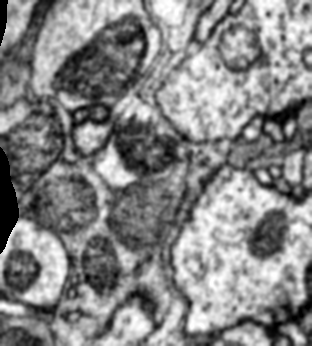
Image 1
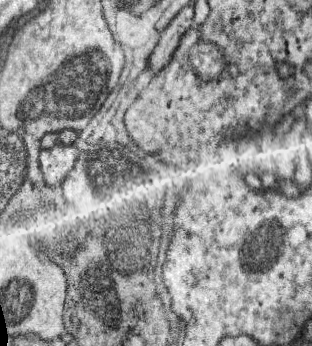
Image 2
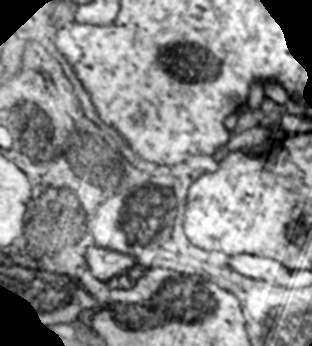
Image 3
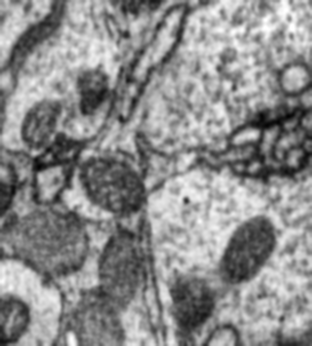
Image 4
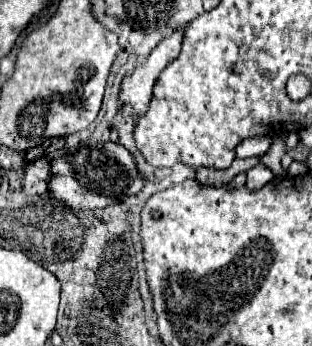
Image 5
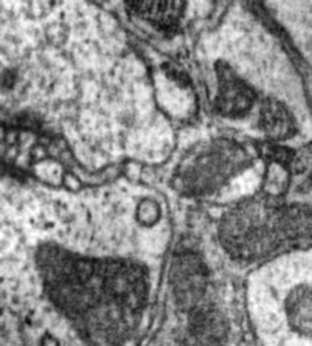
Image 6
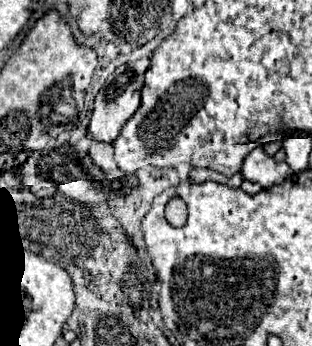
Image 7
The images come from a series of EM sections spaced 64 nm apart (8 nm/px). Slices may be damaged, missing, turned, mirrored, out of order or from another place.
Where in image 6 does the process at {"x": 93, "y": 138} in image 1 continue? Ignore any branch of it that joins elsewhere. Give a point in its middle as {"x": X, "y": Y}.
{"x": 275, "y": 181}

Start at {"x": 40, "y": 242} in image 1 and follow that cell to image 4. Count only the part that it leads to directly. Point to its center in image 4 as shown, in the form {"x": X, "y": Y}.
{"x": 11, "y": 308}

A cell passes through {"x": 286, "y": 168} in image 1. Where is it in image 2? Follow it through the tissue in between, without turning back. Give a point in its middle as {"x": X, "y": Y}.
{"x": 287, "y": 162}

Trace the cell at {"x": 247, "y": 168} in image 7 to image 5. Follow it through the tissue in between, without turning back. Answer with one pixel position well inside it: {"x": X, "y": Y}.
{"x": 258, "y": 177}

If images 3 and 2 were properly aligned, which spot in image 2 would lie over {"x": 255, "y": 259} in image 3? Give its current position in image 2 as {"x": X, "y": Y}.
{"x": 159, "y": 67}

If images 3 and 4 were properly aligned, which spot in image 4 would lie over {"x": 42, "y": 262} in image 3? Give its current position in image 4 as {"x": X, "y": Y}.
{"x": 13, "y": 220}

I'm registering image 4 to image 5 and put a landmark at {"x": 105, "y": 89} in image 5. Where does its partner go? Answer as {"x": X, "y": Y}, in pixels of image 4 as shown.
{"x": 108, "y": 100}

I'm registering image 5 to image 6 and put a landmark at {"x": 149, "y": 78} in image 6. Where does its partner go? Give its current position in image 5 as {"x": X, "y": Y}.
{"x": 158, "y": 82}

